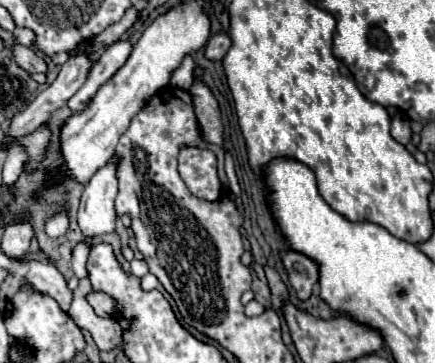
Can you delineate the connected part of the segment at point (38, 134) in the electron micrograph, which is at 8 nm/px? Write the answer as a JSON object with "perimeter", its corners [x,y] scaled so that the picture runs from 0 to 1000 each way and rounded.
{"perimeter":[[[94,344],[94,355],[85,355],[80,366],[53,377],[53,383],[39,383],[39,394],[53,394],[62,405],[62,421],[67,421],[67,438],[71,438],[67,455],[94,444],[108,388],[113,388],[113,361],[108,361],[103,344]]]}

